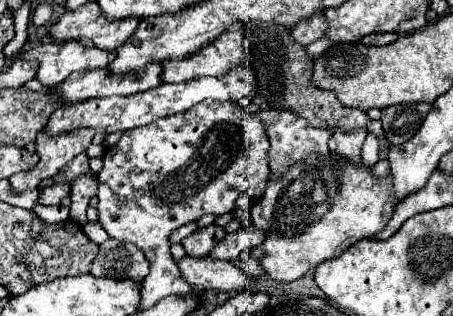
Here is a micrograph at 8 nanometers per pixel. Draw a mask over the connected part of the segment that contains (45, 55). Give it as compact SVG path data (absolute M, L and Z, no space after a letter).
M48 42L40 44L40 48L32 48L26 60L36 60L40 64L36 80L44 86L54 86L72 72L106 68L108 62L114 60L114 50L86 48L80 42Z

